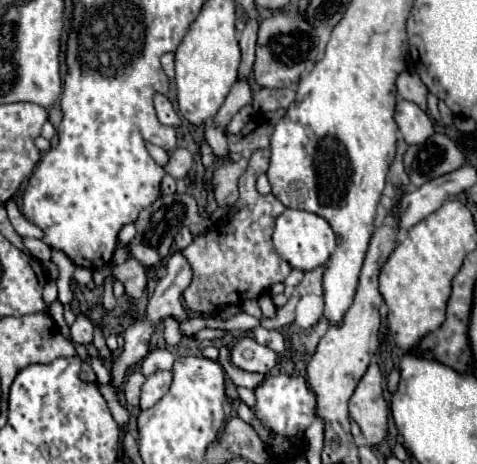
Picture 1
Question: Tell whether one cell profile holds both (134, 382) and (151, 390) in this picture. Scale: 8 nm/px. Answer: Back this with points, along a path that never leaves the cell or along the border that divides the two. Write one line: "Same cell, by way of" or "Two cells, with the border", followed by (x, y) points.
Two cells, with the border (139, 406), (142, 384), (144, 384), (145, 382), (145, 377)

